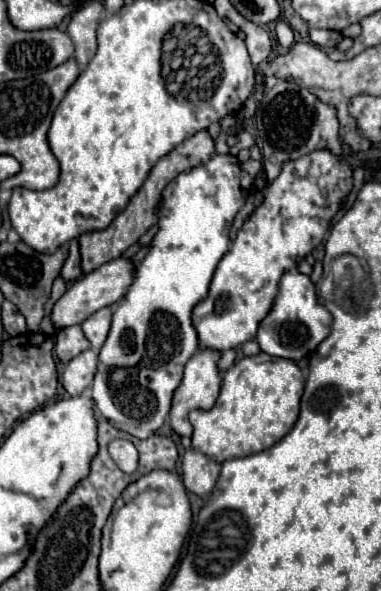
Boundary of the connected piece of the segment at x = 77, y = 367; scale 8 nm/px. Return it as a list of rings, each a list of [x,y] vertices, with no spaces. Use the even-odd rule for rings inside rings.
[[[84,350],[66,364],[66,370],[62,374],[62,384],[70,392],[70,396],[78,396],[84,388],[92,384],[96,372],[96,358],[98,354],[94,350]]]

